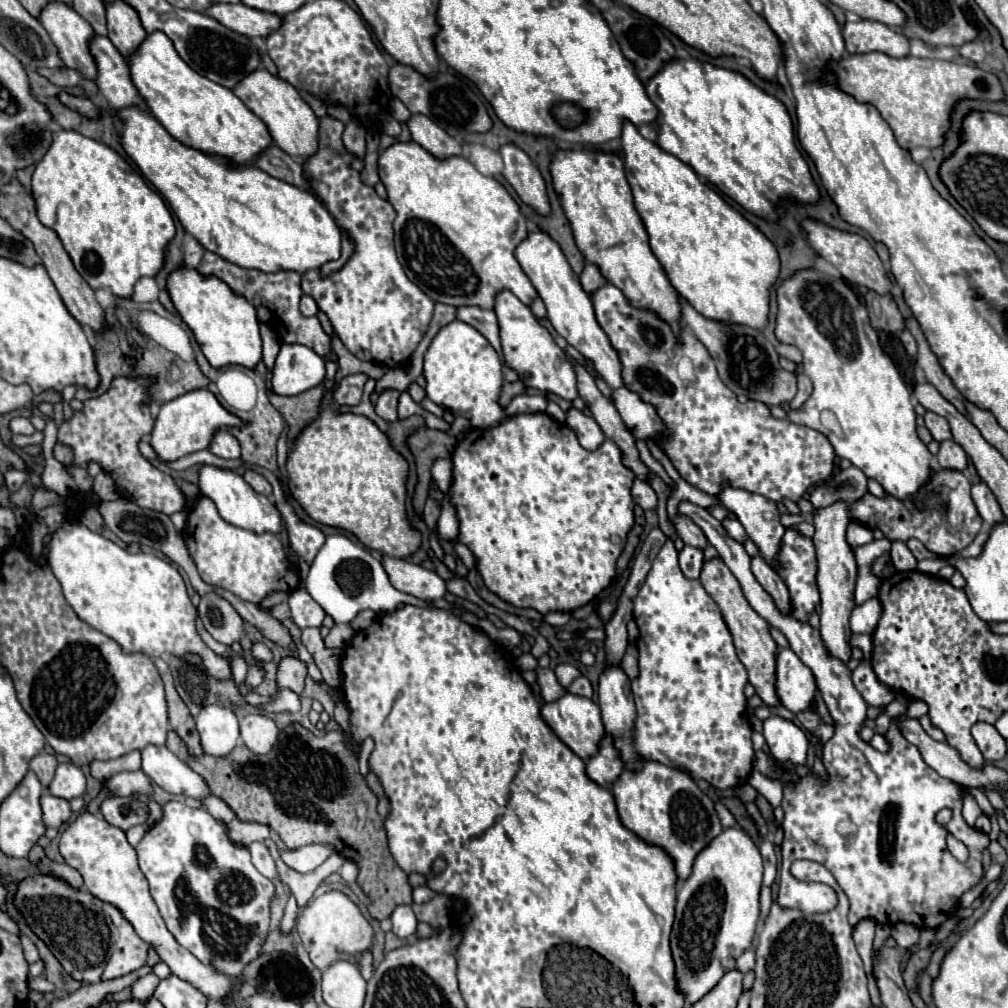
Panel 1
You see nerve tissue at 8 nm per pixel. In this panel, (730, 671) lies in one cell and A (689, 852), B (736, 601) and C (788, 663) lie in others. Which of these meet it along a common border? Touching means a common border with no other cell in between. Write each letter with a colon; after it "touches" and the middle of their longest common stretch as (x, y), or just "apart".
A: touches (663, 764)
B: touches (727, 626)
C: apart

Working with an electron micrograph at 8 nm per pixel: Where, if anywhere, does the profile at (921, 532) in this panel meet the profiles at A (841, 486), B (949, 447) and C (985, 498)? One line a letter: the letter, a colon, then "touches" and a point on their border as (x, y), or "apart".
A: touches (859, 499)
B: touches (949, 469)
C: touches (976, 506)

